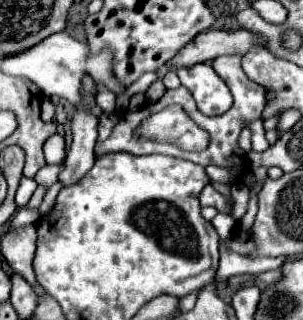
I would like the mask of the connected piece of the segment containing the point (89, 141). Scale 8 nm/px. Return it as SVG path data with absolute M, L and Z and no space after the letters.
M76 105L76 111L70 119L70 127L72 127L72 145L64 161L66 167L60 173L60 181L64 183L64 187L74 185L94 165L94 143L98 139L98 115L90 113L84 105Z

